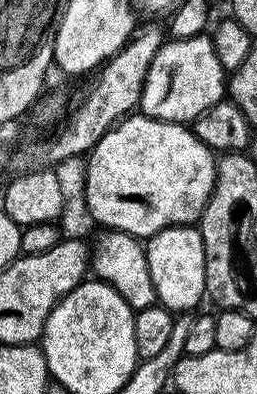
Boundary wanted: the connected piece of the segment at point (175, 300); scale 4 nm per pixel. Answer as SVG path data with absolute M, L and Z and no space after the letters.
M170 225L160 229L156 235L148 238L144 246L147 267L150 269L151 283L157 293L157 301L170 311L193 311L200 303L205 292L205 248L201 238L200 228L187 225Z

